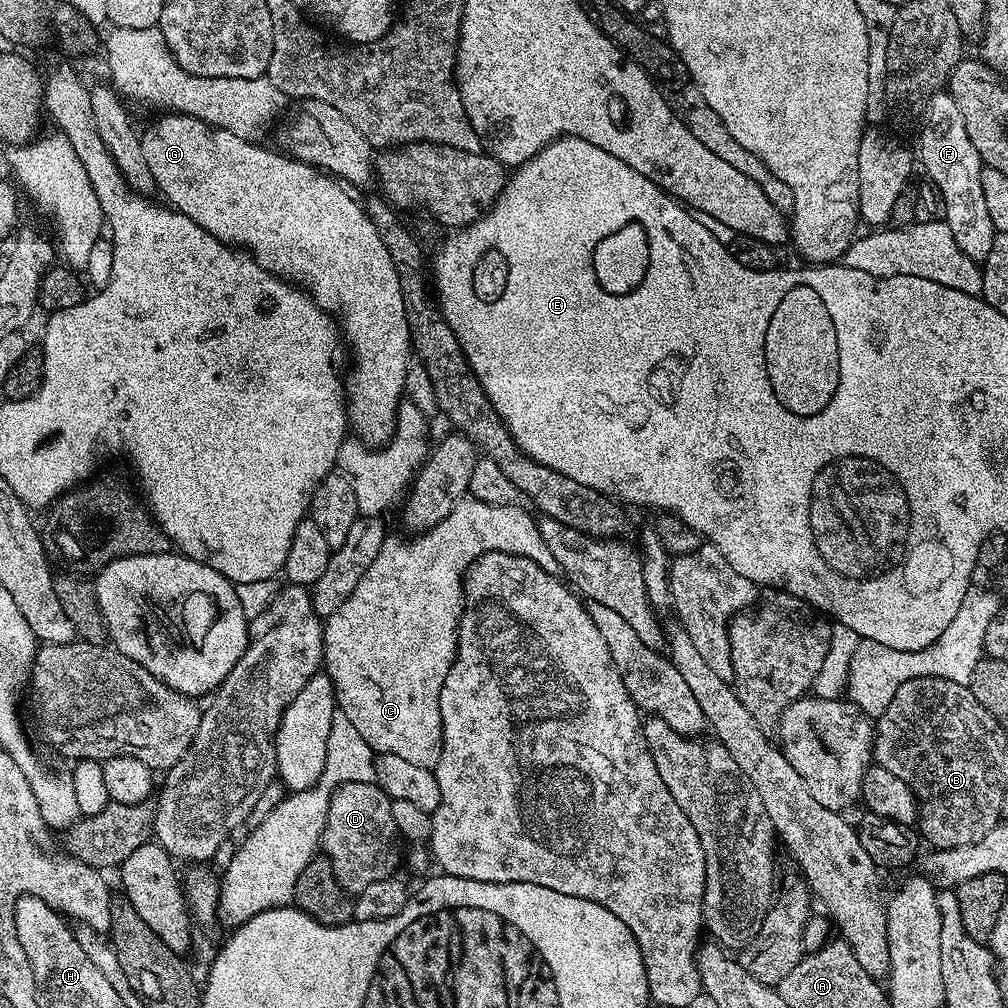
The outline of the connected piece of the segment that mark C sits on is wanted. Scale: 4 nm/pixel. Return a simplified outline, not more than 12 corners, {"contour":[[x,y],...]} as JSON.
{"contour":[[516,504],[389,535],[323,621],[323,671],[373,753],[435,769],[464,573],[560,572]]}

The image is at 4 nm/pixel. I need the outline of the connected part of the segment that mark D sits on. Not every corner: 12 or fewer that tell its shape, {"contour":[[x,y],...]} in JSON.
{"contour":[[374,782],[330,798],[320,848],[349,894],[393,875],[391,798]]}

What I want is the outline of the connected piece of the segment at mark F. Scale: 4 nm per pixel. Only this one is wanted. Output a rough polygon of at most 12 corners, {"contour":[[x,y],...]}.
{"contour":[[949,92],[931,96],[918,160],[958,250],[983,262],[997,236],[982,169]]}

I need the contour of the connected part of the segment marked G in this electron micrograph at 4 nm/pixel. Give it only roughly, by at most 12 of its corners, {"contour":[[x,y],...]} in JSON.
{"contour":[[193,116],[158,192],[303,288],[352,347],[348,427],[396,433],[412,332],[372,217],[321,169]]}

